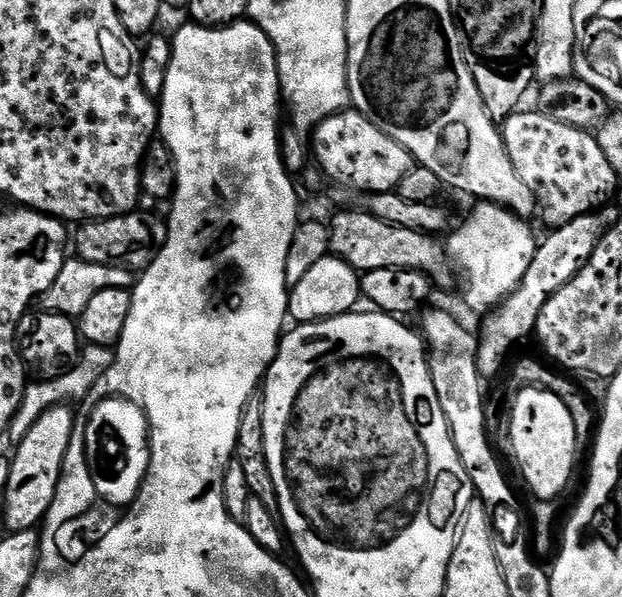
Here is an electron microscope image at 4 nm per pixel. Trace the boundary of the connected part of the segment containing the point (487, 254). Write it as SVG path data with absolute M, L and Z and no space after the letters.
M492 201L476 206L464 219L463 226L451 238L446 238L445 248L454 268L461 274L464 303L478 315L486 315L525 279L525 271L529 271L529 263L533 263L537 237L531 234L528 222L510 209Z

